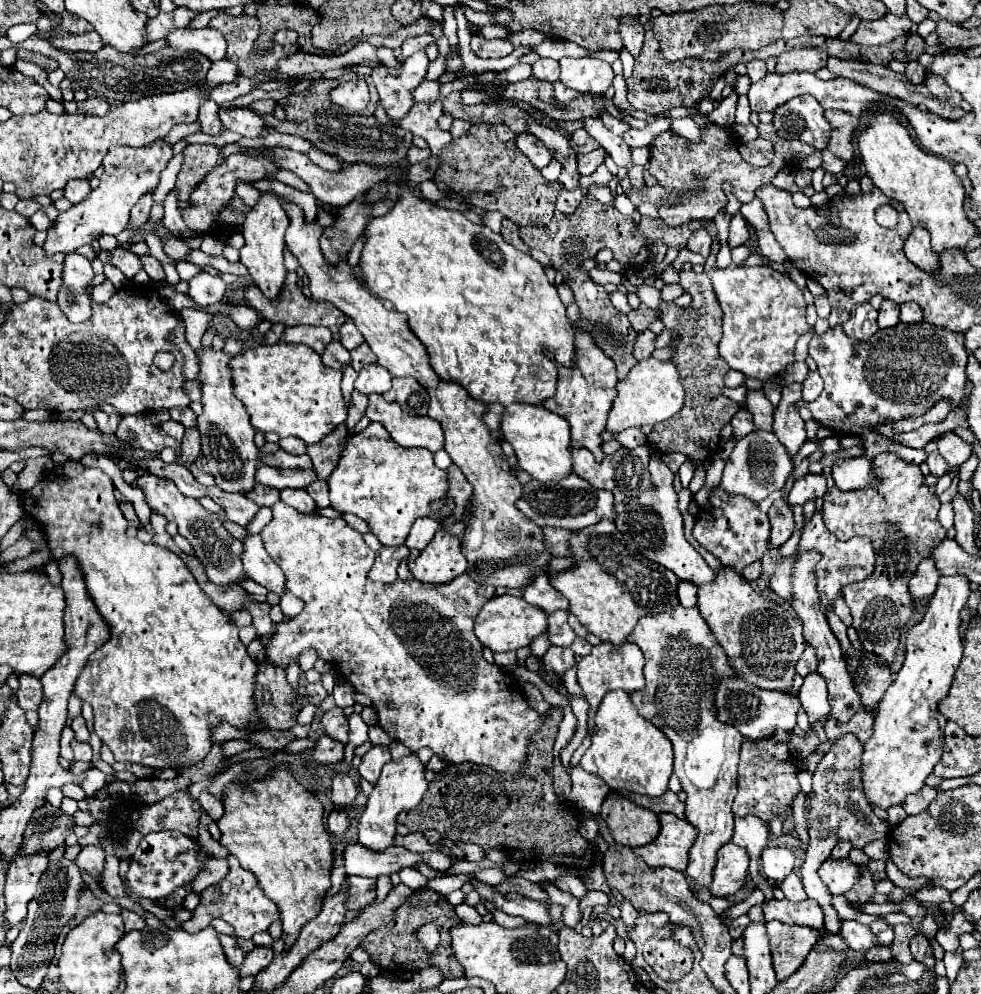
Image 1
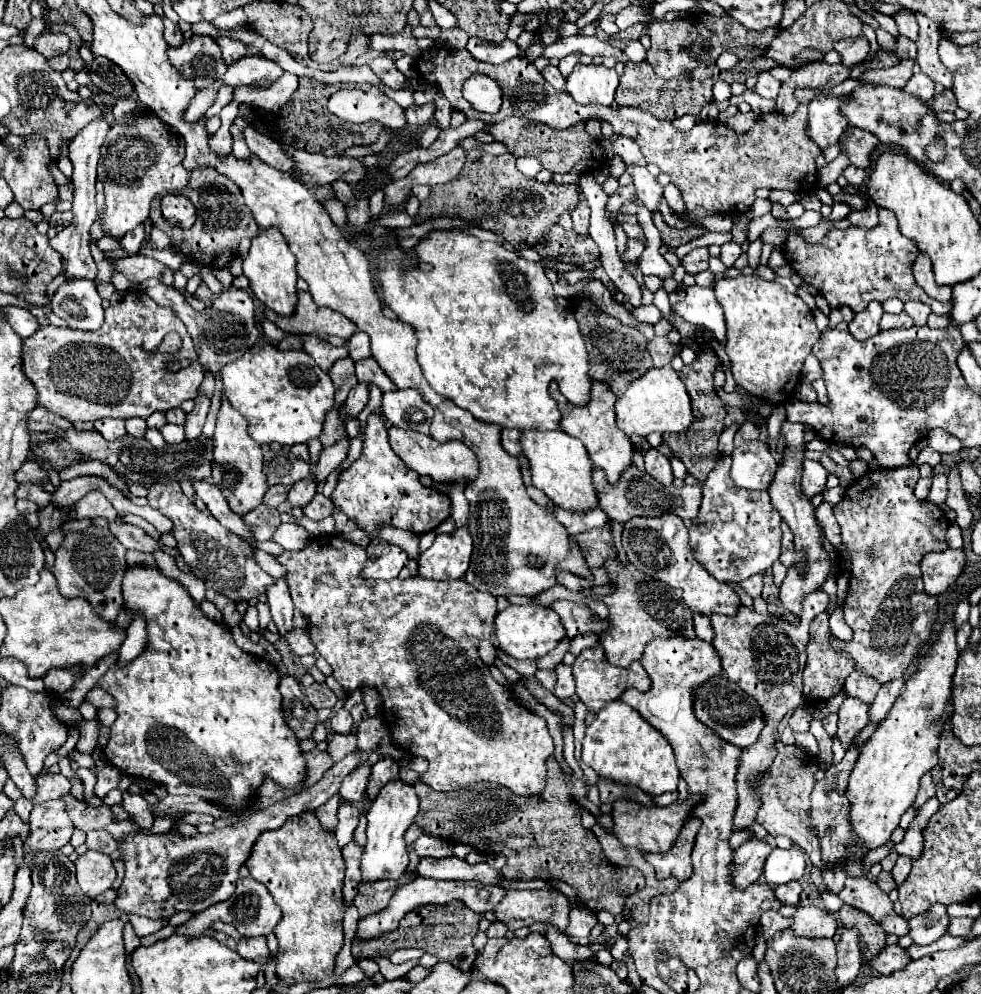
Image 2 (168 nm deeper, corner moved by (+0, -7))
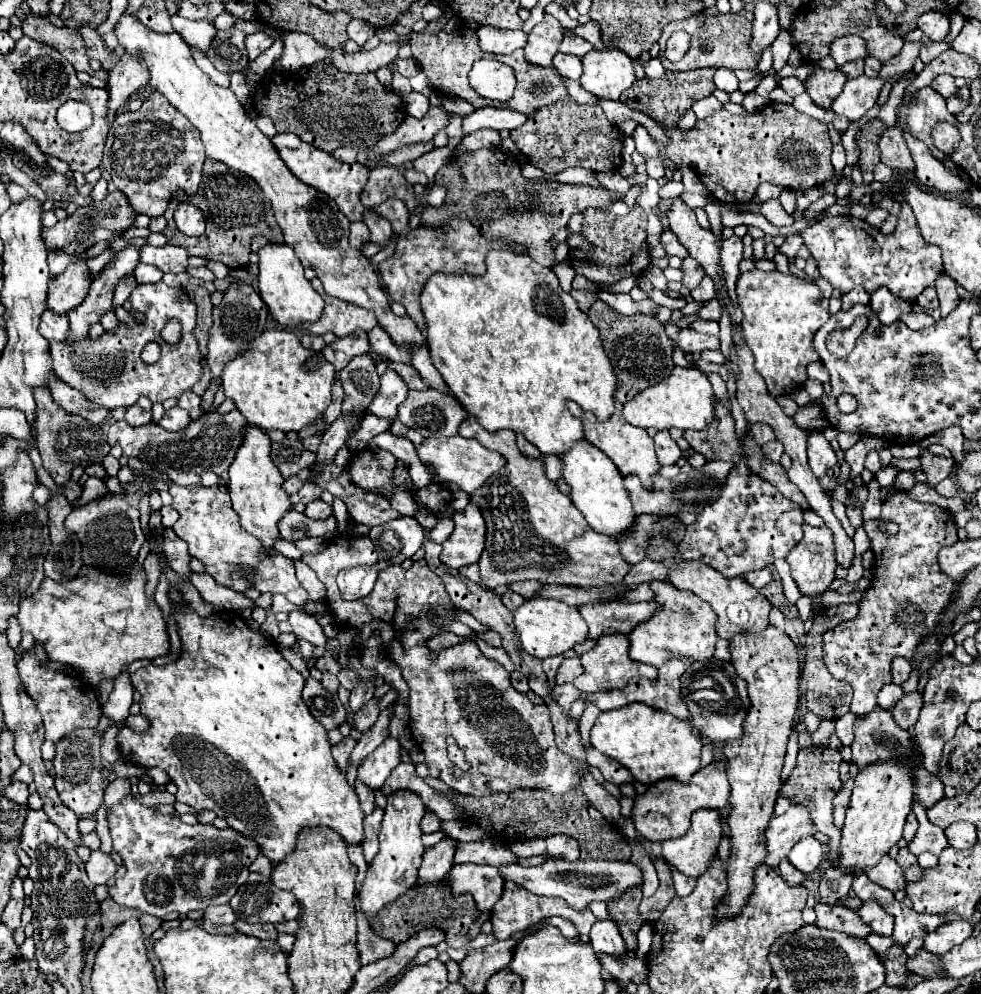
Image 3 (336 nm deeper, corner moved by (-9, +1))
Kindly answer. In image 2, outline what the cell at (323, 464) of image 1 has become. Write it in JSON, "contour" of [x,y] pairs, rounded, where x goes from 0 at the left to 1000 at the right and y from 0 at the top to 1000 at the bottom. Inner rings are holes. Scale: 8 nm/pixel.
{"contour":[[[339,408],[333,416],[331,416],[331,431],[327,433],[327,439],[323,443],[315,443],[313,449],[315,449],[315,457],[317,457],[317,469],[323,467],[325,463],[325,455],[331,451],[331,449],[337,449],[341,447],[344,443],[348,443],[352,439],[352,431],[348,431],[348,425],[346,425],[346,412]]]}

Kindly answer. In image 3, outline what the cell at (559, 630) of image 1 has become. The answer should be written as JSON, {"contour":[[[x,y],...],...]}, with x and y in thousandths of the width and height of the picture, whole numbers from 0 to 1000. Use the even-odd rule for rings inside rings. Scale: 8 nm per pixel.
{"contour":[[[569,658],[569,660],[565,660],[565,662],[557,662],[557,664],[552,664],[555,676],[557,676],[561,688],[565,688],[565,680],[567,680],[567,674],[569,674],[569,670],[573,668],[573,664],[575,664],[573,658]]]}

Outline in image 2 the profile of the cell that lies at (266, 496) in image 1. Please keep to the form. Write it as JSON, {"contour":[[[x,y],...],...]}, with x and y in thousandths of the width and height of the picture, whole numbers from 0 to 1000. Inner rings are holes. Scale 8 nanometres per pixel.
{"contour":[[[276,489],[272,493],[272,497],[270,497],[268,507],[272,507],[272,509],[284,509],[286,505],[293,503],[293,495],[295,495],[293,489]]]}

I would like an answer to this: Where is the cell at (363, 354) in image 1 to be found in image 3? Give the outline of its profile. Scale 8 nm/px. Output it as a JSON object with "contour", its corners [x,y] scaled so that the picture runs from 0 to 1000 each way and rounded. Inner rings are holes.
{"contour":[[[393,364],[393,366],[396,366],[398,372],[402,372],[402,374],[414,384],[416,390],[420,390],[420,392],[436,390],[436,388],[430,384],[430,380],[426,380],[426,376],[418,370],[418,366],[410,366],[410,364]]]}

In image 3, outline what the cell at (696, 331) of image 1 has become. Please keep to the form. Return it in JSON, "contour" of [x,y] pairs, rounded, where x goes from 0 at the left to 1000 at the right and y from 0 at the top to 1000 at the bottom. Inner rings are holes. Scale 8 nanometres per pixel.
{"contour":[[[732,400],[728,402],[728,427],[722,427],[716,435],[699,433],[697,441],[720,463],[752,463],[754,449],[748,437],[748,421]]]}

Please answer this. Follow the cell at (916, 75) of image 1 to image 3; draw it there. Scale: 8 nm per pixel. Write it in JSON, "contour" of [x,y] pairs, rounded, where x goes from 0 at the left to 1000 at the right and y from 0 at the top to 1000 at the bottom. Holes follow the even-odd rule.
{"contour":[[[958,74],[958,76],[954,76],[954,78],[950,80],[950,87],[952,87],[954,93],[958,93],[962,99],[975,95],[975,91],[977,91],[977,89],[972,87],[972,78],[970,78],[968,74]]]}

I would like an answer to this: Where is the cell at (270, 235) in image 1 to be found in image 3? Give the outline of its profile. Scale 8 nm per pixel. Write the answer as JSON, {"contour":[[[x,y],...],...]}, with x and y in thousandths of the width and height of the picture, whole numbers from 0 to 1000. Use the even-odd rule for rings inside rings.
{"contour":[[[271,245],[263,252],[263,294],[275,316],[290,328],[304,328],[312,322],[322,324],[328,316],[330,302],[318,290],[318,286],[310,278],[310,270],[302,258],[302,252],[296,245]]]}

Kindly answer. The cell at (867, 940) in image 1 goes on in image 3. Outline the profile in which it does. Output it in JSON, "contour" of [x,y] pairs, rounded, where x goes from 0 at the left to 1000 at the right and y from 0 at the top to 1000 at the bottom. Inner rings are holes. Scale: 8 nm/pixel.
{"contour":[[[938,954],[932,962],[926,964],[924,974],[926,978],[932,978],[936,982],[946,982],[946,984],[952,984],[956,980],[956,968],[952,966],[952,960],[944,958],[942,954]]]}

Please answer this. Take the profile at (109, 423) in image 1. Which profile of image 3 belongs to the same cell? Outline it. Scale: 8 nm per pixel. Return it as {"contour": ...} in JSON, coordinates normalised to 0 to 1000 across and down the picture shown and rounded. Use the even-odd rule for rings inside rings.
{"contour":[[[137,406],[137,408],[128,410],[126,423],[128,423],[133,429],[145,429],[145,427],[155,425],[155,414],[147,414],[141,406]]]}

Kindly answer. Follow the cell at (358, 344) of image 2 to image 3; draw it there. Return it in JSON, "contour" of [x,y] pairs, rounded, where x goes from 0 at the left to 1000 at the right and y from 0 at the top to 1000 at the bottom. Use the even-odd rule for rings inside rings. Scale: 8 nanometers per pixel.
{"contour":[[[387,328],[379,330],[375,334],[375,342],[377,342],[377,352],[381,358],[393,360],[393,362],[402,362],[402,364],[414,364],[414,350],[406,350],[398,338],[393,336],[393,332],[389,332]]]}

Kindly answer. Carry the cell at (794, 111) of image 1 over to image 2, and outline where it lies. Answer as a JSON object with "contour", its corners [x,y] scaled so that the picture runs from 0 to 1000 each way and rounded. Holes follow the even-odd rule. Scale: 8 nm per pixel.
{"contour":[[[831,97],[825,105],[825,139],[835,145],[835,149],[843,149],[853,145],[865,121],[857,117],[857,105],[861,105],[865,97]]]}

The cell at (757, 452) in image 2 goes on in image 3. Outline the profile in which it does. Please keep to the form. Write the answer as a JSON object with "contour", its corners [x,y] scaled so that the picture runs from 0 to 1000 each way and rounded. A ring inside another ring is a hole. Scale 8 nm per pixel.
{"contour":[[[789,443],[789,445],[783,445],[783,447],[779,447],[779,449],[777,449],[779,463],[781,463],[781,465],[785,465],[785,467],[791,467],[791,465],[795,463],[797,455],[799,455],[799,449],[797,449],[793,443]]]}

